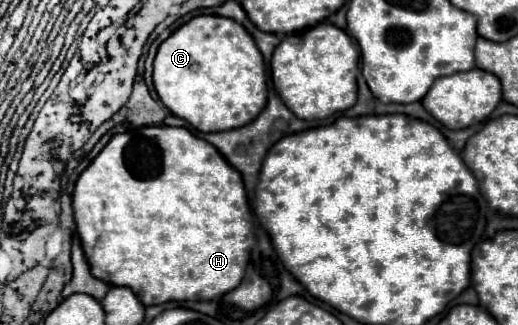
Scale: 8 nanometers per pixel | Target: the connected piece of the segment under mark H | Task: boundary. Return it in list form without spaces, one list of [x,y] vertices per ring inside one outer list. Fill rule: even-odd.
[[[149,125],[149,127],[131,129],[131,131],[125,131],[125,133],[111,137],[111,141],[105,145],[105,149],[79,175],[73,191],[73,211],[76,232],[81,237],[81,245],[83,245],[85,257],[89,259],[89,267],[91,267],[93,275],[109,285],[129,287],[141,299],[141,303],[145,307],[167,303],[167,301],[213,301],[213,299],[233,291],[233,287],[237,287],[245,275],[245,267],[247,267],[251,249],[255,245],[254,219],[246,197],[245,187],[243,187],[241,173],[237,169],[233,169],[211,143],[195,137],[185,127]]]

